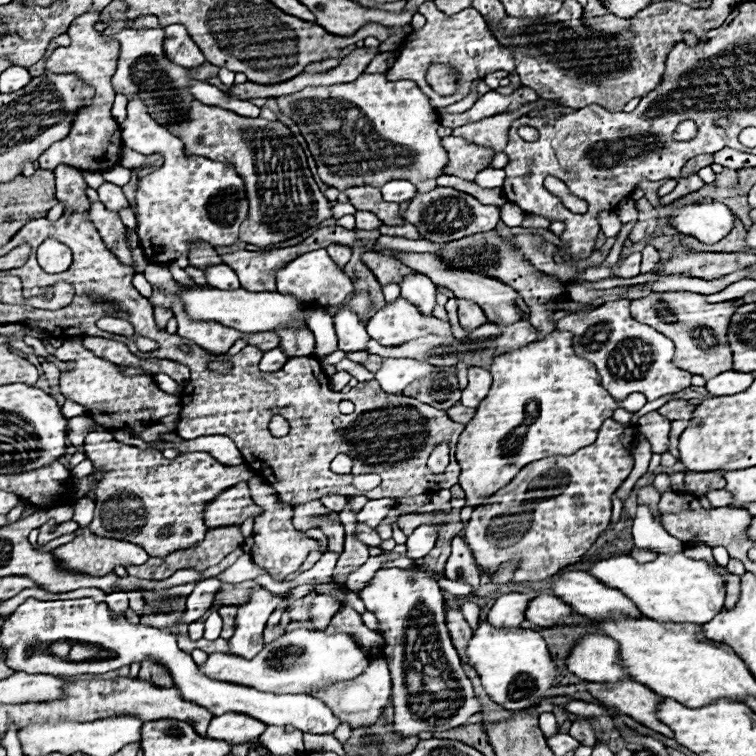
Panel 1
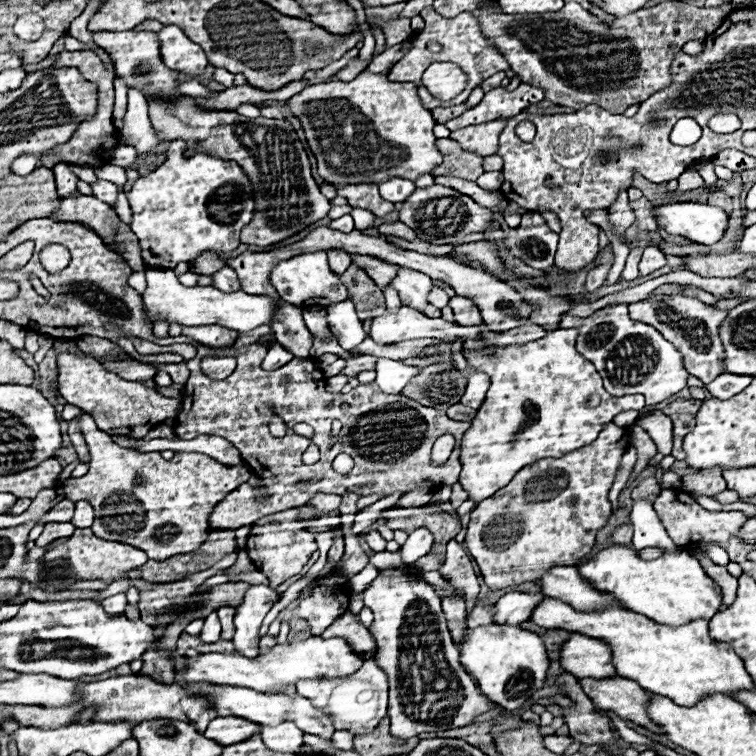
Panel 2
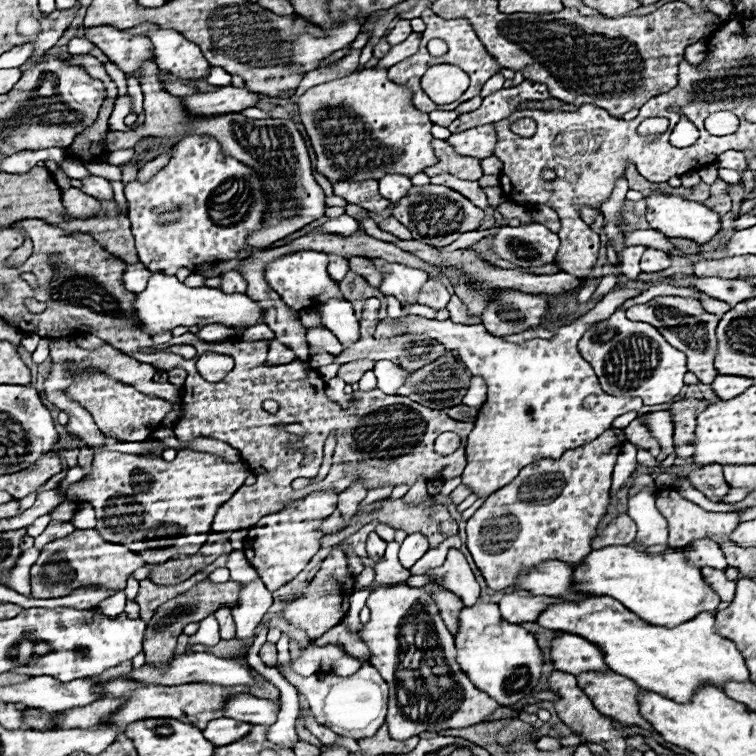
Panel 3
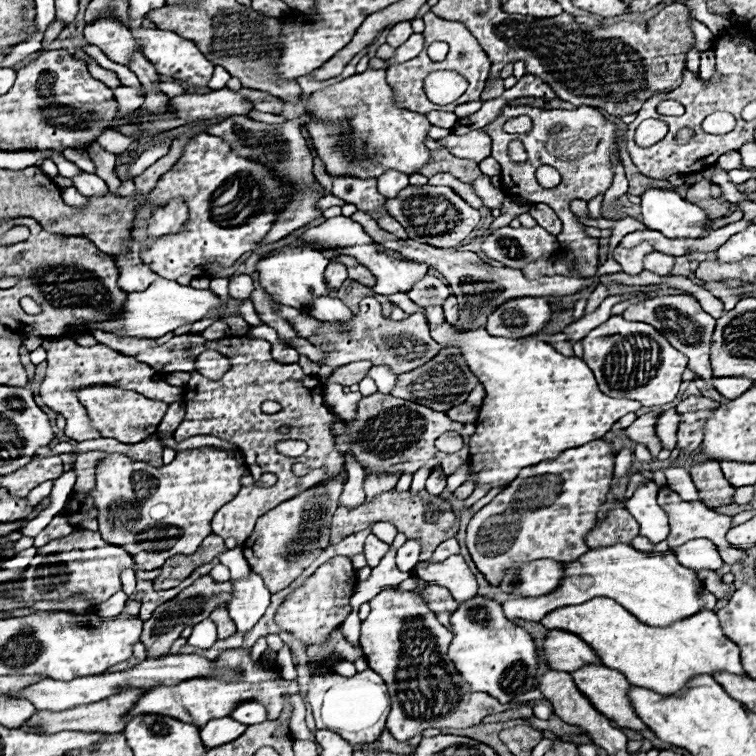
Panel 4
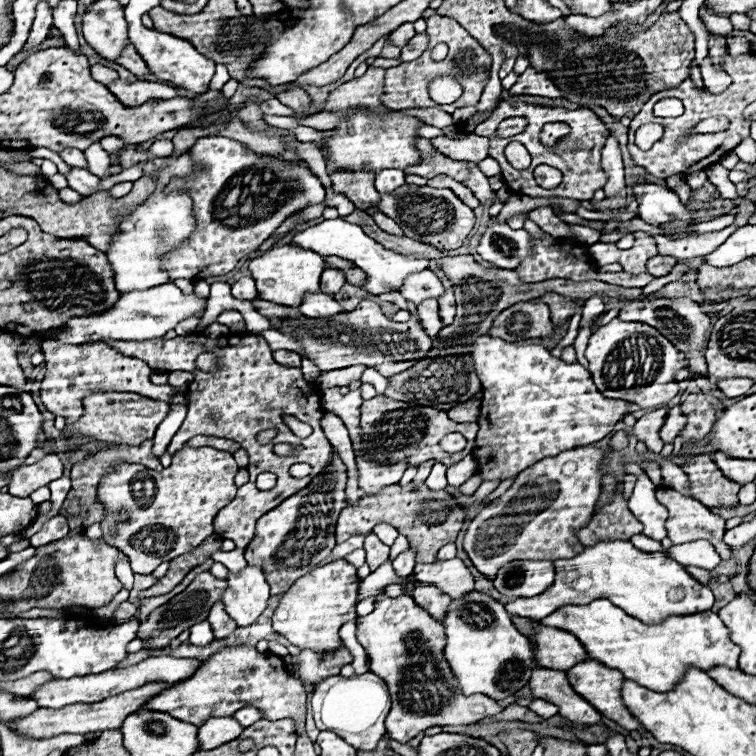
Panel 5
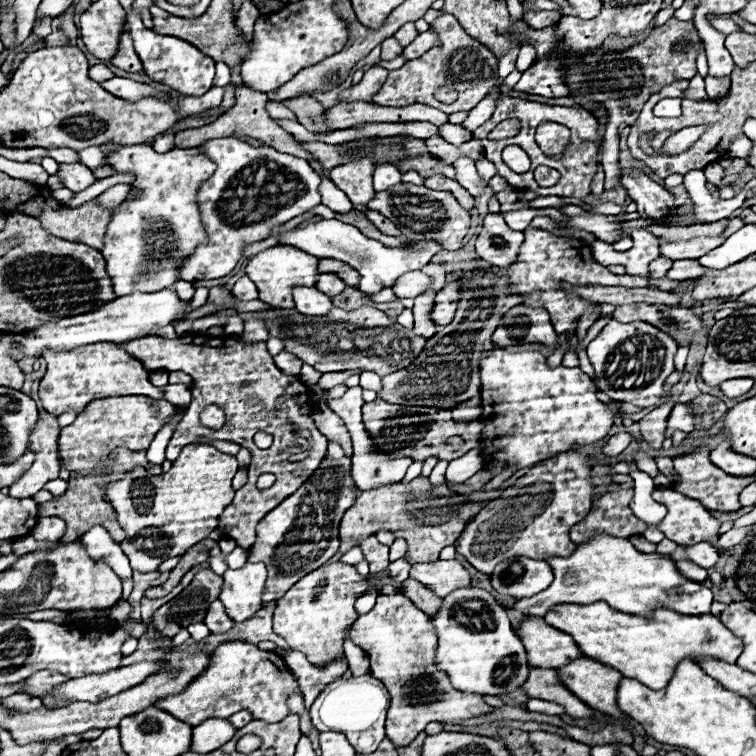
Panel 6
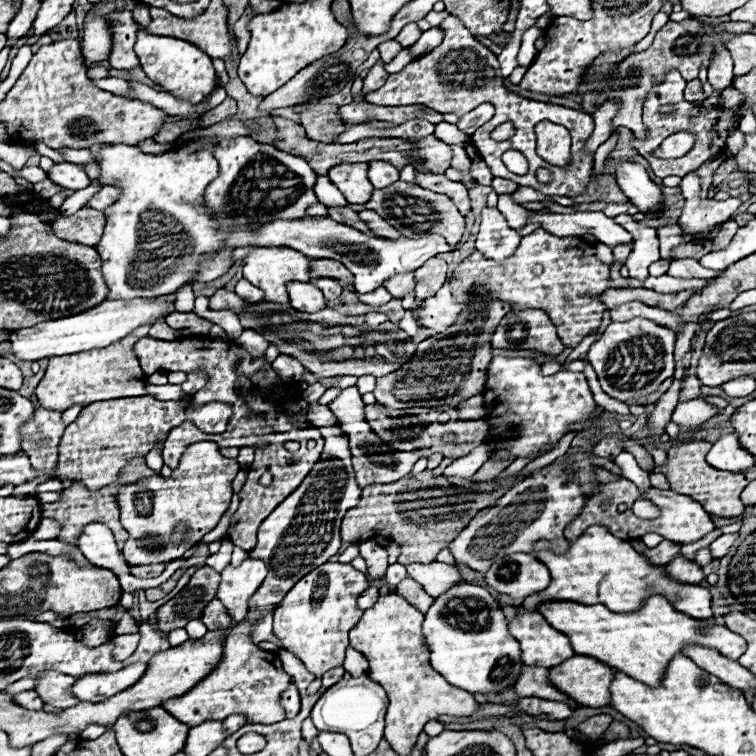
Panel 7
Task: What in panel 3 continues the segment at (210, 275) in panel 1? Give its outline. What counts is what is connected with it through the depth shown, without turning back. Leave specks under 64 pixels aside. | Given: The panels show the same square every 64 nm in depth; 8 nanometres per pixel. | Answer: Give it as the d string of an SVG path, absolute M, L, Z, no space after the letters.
M226 272L222 274L222 290L226 294L246 294L248 282L240 276L240 272Z

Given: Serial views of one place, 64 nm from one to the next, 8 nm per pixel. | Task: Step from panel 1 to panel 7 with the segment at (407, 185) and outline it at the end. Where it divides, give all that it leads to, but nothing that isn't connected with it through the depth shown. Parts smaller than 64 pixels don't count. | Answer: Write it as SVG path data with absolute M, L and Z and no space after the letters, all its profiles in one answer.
M372 160L368 162L368 178L374 188L384 188L398 180L398 168L384 160Z

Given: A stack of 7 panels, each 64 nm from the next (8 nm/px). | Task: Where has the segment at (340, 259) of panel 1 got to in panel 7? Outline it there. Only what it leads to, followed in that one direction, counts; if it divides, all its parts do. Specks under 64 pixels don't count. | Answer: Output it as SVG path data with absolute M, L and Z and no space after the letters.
M318 278L316 286L320 286L326 300L336 300L340 296L340 292L342 292L338 280L332 280L332 278Z

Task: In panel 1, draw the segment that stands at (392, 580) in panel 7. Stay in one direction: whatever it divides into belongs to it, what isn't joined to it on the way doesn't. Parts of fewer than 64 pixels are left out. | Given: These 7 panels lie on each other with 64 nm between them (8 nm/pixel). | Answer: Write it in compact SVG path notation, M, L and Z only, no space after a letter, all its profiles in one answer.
M422 524L422 526L418 526L418 528L408 536L406 556L408 556L410 560L424 558L424 556L434 548L436 534L438 534L438 526L432 526L432 524Z

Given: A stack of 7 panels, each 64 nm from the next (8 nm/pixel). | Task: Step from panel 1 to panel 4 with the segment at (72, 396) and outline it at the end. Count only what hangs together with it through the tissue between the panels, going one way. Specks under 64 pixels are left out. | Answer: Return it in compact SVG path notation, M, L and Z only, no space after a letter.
M96 384L96 386L86 386L78 392L80 402L92 402L94 408L98 408L98 432L102 438L116 438L118 442L124 444L136 444L142 442L146 438L150 438L162 416L168 410L166 402L160 400L150 400L144 398L142 394L136 394L132 390L122 390L116 386L104 386L104 384Z

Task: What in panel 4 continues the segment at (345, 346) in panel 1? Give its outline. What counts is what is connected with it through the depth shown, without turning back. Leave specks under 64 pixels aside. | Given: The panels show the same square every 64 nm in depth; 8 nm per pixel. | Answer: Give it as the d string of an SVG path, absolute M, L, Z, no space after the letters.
M330 296L314 298L308 306L304 306L304 312L320 322L340 322L342 320L344 326L350 324L350 318L352 318L352 312L348 310L348 306L344 306L342 300L330 298Z

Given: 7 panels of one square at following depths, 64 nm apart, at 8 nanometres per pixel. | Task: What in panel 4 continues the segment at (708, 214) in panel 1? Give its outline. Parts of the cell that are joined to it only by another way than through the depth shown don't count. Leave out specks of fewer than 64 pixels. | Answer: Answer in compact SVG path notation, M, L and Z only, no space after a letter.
M646 188L640 198L642 222L668 238L702 238L710 232L704 210L672 190Z

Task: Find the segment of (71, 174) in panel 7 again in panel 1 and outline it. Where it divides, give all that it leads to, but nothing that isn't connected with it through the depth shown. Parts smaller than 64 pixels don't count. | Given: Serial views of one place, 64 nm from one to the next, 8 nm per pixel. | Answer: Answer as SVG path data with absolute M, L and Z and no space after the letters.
M104 182L102 186L96 188L96 192L100 196L100 202L104 202L108 206L108 210L112 210L112 212L120 212L122 208L128 206L128 200L126 200L122 188L116 186L116 184Z

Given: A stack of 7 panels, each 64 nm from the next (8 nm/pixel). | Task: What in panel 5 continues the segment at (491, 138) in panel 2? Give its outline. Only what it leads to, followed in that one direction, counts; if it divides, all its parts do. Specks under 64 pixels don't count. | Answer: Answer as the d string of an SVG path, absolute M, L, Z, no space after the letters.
M470 132L462 140L450 140L446 136L438 136L430 140L434 150L440 154L452 158L452 160L470 160L470 162L480 162L488 156L488 138L476 136Z

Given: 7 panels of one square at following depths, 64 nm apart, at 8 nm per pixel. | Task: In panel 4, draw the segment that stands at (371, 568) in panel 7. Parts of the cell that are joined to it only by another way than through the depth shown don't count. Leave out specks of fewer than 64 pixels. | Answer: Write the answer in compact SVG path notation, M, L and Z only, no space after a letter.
M370 534L370 536L366 538L366 546L364 546L364 554L366 554L368 566L370 566L370 568L376 568L378 562L386 556L388 548L390 548L390 546L388 546L386 542L380 542L374 534Z

